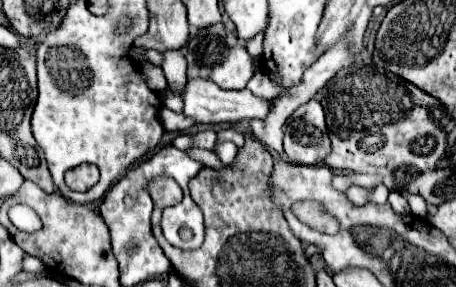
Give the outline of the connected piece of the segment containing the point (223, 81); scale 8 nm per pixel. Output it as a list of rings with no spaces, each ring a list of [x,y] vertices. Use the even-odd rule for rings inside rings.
[[[222,23],[212,25],[204,31],[194,31],[184,45],[184,57],[188,59],[188,79],[210,79],[222,89],[244,89],[248,79],[254,73],[262,71],[260,63],[248,55],[236,33],[226,31]]]

